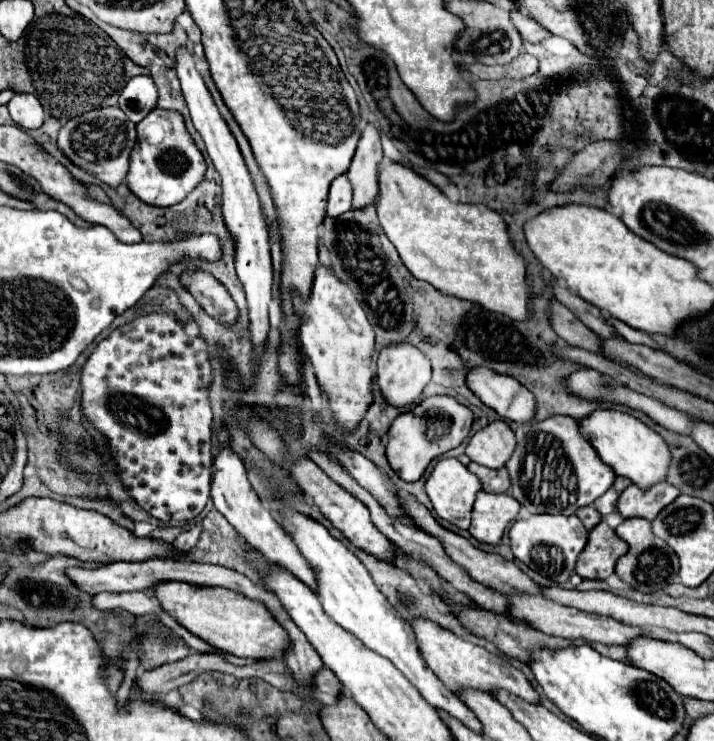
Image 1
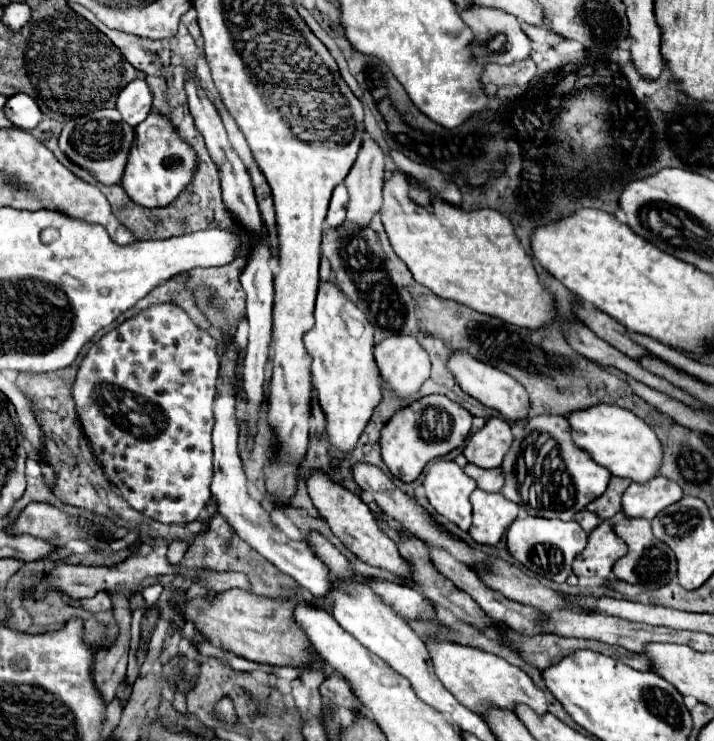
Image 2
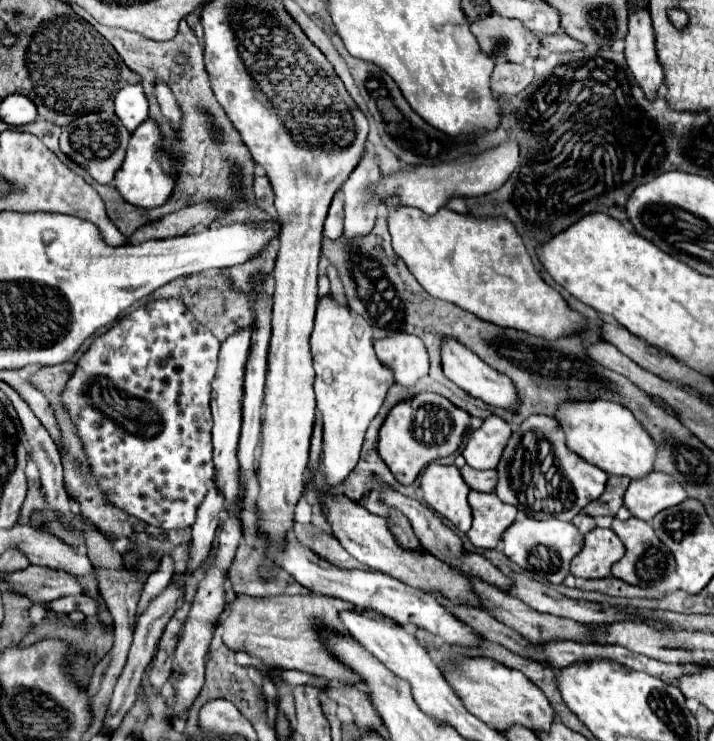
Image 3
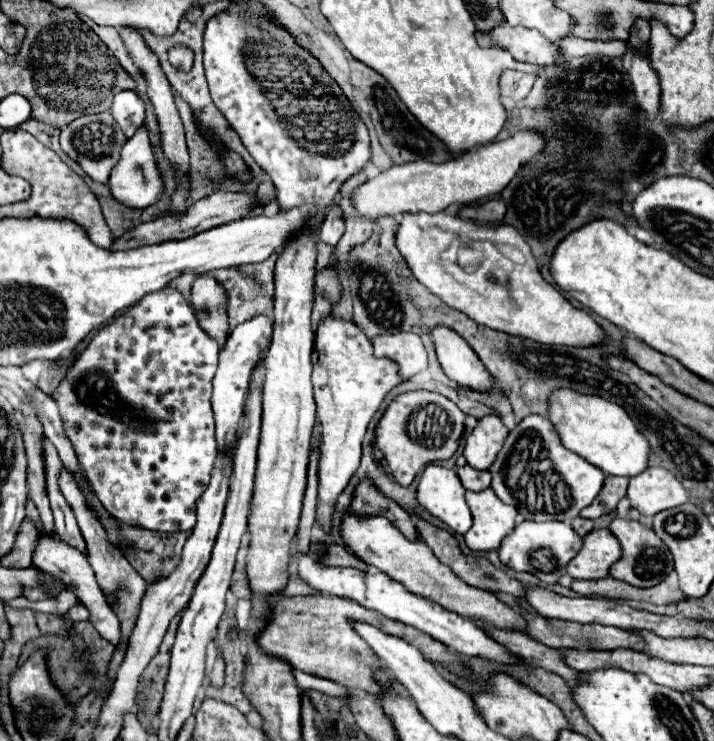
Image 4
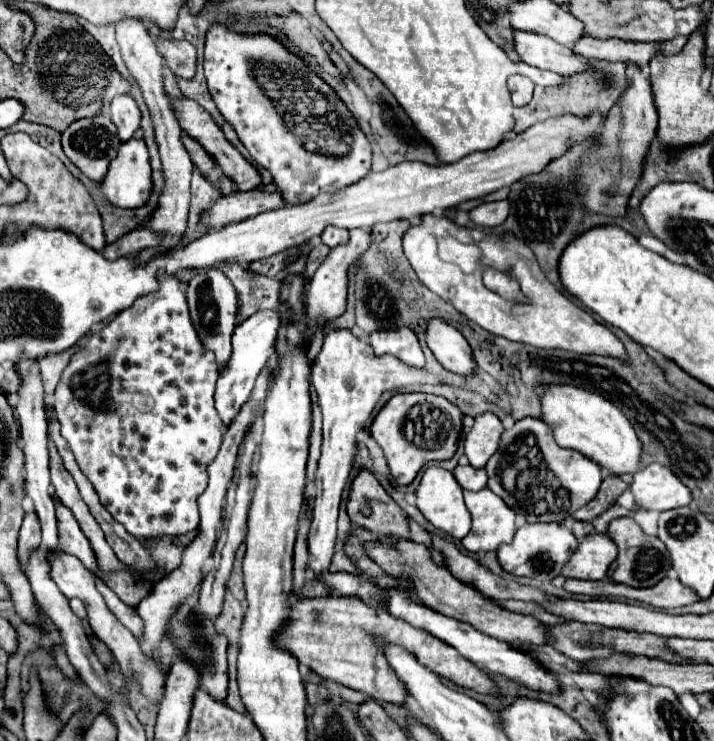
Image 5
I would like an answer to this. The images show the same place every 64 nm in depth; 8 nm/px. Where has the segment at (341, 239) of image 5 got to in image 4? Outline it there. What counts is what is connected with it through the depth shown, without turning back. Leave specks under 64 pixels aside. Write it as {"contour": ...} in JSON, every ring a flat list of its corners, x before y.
{"contour":[[332,210,324,220,324,224,320,226,320,240,330,246,336,246,342,234,344,234,344,222,338,218,338,212]]}

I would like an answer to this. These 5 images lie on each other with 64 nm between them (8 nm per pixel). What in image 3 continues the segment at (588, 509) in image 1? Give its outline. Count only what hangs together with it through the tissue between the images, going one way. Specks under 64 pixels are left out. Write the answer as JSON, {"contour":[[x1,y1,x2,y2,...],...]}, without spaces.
{"contour":[[580,512,580,514,572,520,572,524,574,524,582,534,588,534,588,532,594,528,594,518,590,518,588,514]]}

